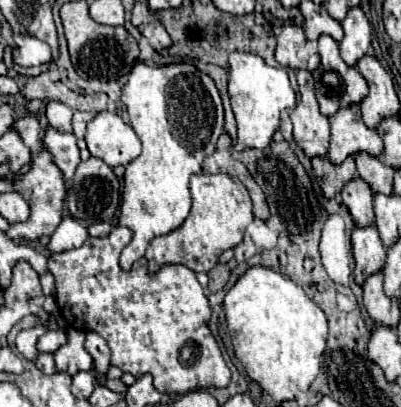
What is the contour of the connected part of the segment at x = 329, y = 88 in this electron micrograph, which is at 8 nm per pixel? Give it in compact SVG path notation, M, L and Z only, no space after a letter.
M326 34L320 36L318 38L318 54L320 54L320 66L318 66L318 70L312 72L312 76L314 76L320 112L324 112L326 116L332 116L344 104L352 104L352 102L360 104L360 100L368 94L368 84L366 84L364 76L354 66L348 66L342 60L342 56L338 52L338 42L332 36L326 36Z

